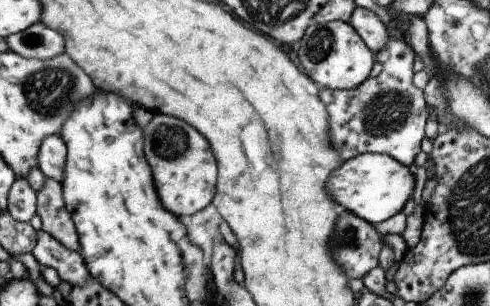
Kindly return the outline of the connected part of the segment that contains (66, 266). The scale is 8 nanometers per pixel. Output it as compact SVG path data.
M44 229L37 232L36 244L31 253L42 268L54 268L61 280L72 287L81 287L92 278L81 254L65 247Z

